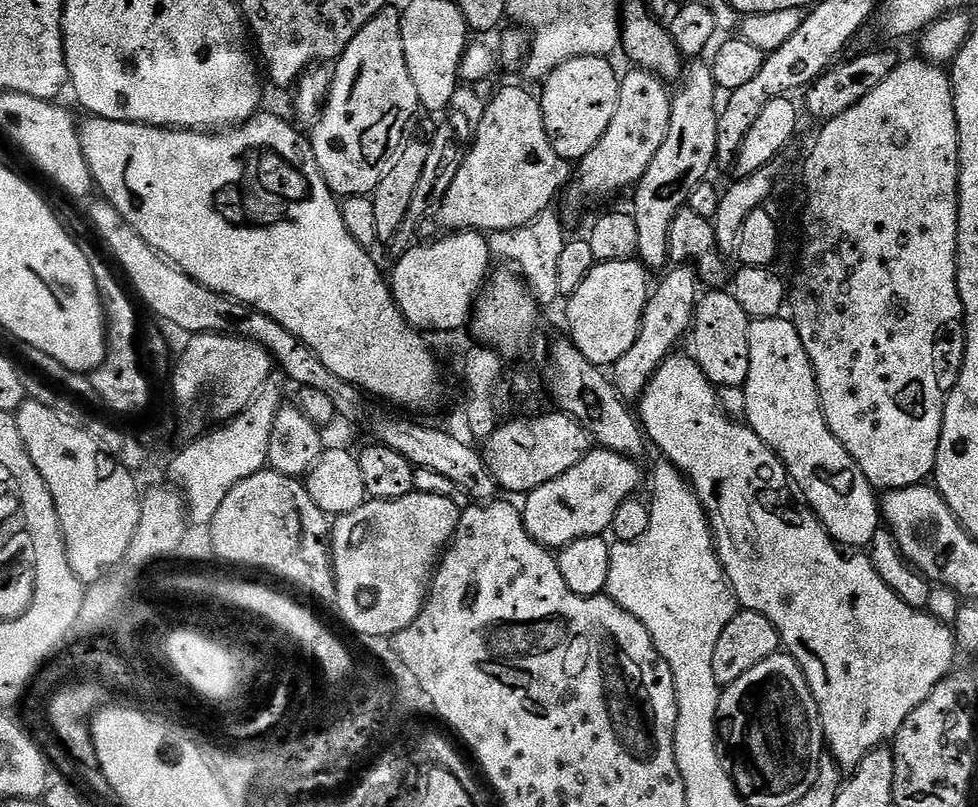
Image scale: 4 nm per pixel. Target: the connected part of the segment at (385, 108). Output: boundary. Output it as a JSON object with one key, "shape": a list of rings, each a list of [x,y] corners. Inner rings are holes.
{"shape":[[[389,6],[382,9],[371,22],[362,26],[362,30],[358,30],[354,42],[350,42],[339,60],[335,61],[328,101],[324,104],[319,120],[311,129],[310,139],[322,178],[326,178],[330,190],[337,197],[367,196],[375,192],[378,182],[382,182],[386,170],[396,158],[396,153],[405,143],[404,131],[407,130],[408,123],[415,118],[421,107],[413,79],[407,69],[400,19],[399,7]]]}

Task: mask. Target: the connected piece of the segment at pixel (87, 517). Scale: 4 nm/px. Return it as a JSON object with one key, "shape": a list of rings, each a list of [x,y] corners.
{"shape":[[[25,399],[24,405],[16,409],[14,415],[18,434],[22,434],[22,442],[30,454],[30,462],[38,466],[38,474],[42,474],[42,478],[46,478],[46,486],[50,486],[50,494],[54,498],[58,522],[64,535],[70,570],[74,570],[74,574],[85,586],[99,584],[115,564],[125,563],[131,539],[138,530],[142,492],[136,489],[137,477],[109,456],[103,455],[98,442],[94,442],[90,434],[54,414],[54,410]]]}

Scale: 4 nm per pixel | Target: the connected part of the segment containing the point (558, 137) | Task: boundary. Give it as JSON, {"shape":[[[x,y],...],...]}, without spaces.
{"shape":[[[583,56],[570,58],[570,62],[562,62],[558,70],[554,70],[542,82],[544,93],[539,93],[542,114],[545,118],[546,134],[557,154],[566,161],[578,162],[606,134],[606,126],[610,126],[610,118],[614,118],[614,110],[618,110],[618,94],[621,77],[612,69],[611,59],[603,56]]]}

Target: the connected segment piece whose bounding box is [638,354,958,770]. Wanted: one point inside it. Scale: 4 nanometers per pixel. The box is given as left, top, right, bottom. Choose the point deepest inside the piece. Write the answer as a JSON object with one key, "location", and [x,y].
{"location":[870,660]}

